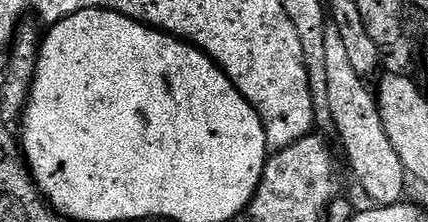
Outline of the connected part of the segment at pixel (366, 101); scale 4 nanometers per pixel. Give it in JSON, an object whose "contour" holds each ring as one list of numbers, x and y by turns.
{"contour":[[334,30,328,31,325,38,325,74,329,82,329,110,335,123,334,131,339,132,343,139,343,148,347,151,347,164,355,171,355,176,359,179,359,184,363,187,365,195,371,199,370,203,375,206,396,204,404,199,409,177,401,158,397,158,397,150,393,150,393,142,389,142,389,134,385,134,385,126,381,123,381,114,379,113,379,104,375,100,375,93,369,87,368,81,353,70,344,44,341,43,341,34]]}

